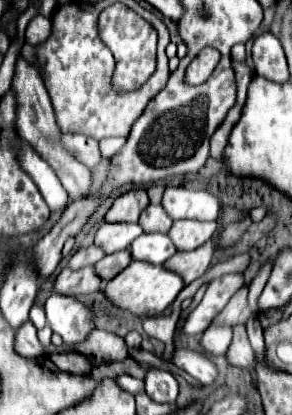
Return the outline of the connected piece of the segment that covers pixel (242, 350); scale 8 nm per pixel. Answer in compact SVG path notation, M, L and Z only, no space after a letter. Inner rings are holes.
M235 325L233 327L233 341L225 353L225 359L233 367L251 367L255 363L253 349L247 339L247 329L245 325Z

